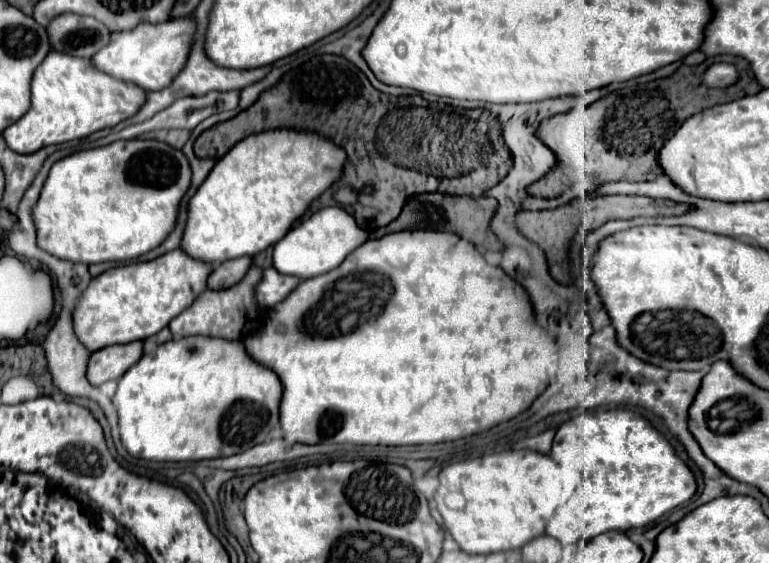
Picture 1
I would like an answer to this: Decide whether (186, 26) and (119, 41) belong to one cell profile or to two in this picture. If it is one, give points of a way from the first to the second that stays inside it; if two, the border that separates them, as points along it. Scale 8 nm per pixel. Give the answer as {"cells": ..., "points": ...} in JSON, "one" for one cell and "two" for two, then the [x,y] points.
{"cells":"one","points":[[152,34]]}

